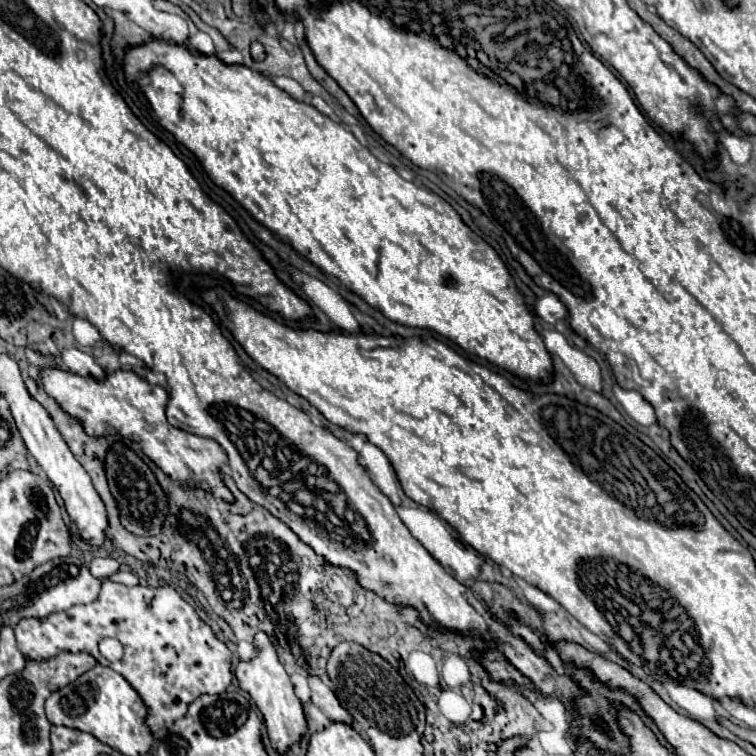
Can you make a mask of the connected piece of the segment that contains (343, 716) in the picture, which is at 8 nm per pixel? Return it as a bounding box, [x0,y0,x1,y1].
[308,677,354,725]

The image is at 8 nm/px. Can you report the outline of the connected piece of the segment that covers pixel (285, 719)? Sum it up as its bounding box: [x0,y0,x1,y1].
[234,633,308,755]

